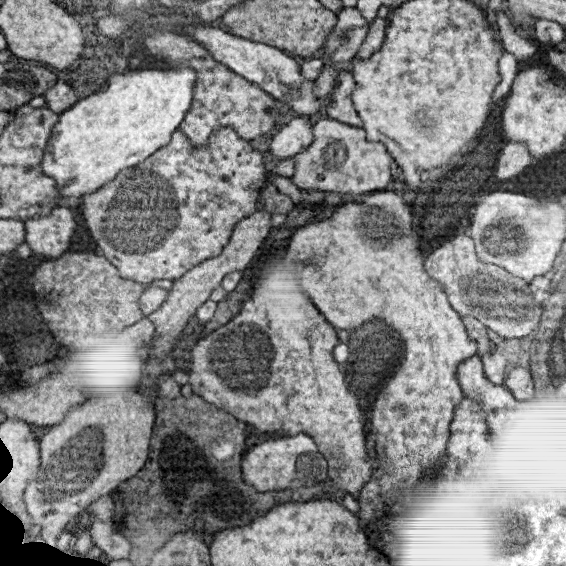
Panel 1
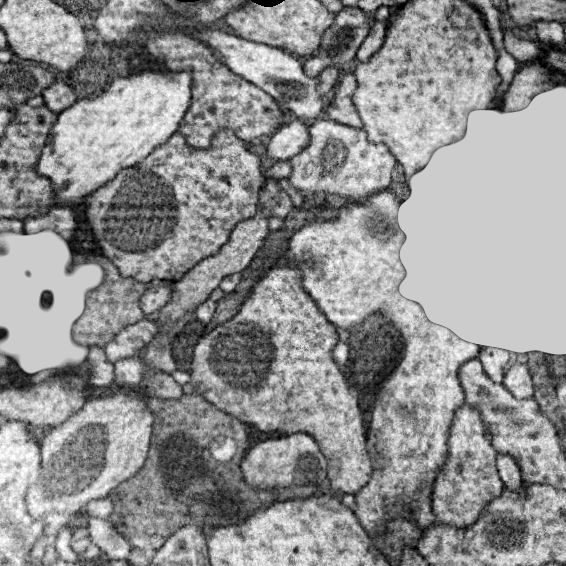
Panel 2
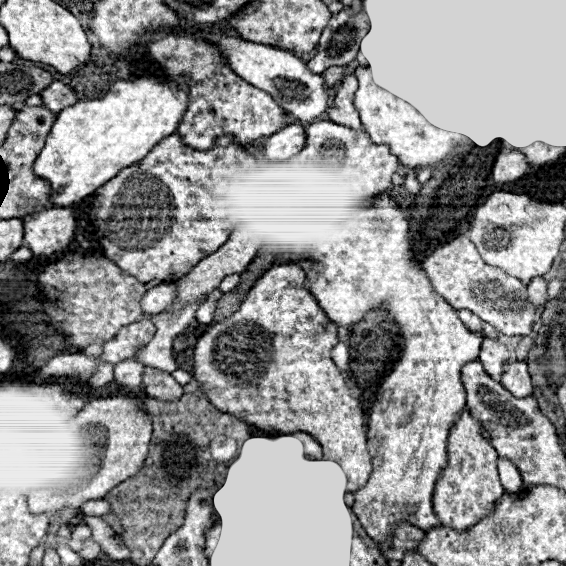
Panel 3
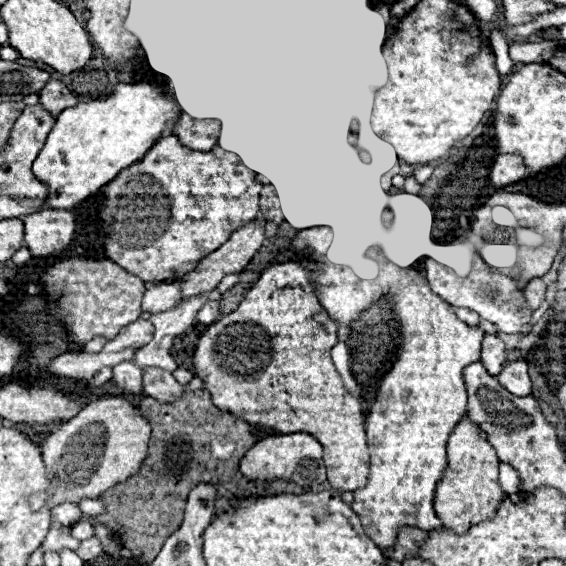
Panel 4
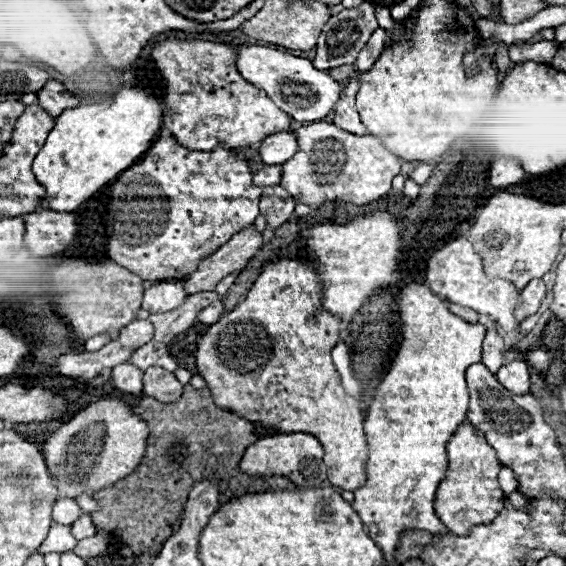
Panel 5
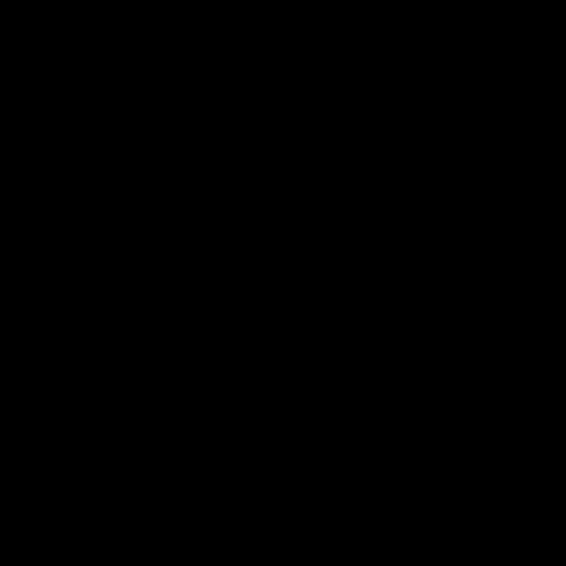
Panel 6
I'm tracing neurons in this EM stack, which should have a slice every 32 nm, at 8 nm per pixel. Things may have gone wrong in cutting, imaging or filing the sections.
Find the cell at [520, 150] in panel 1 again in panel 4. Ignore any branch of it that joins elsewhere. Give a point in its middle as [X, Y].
[509, 169]

